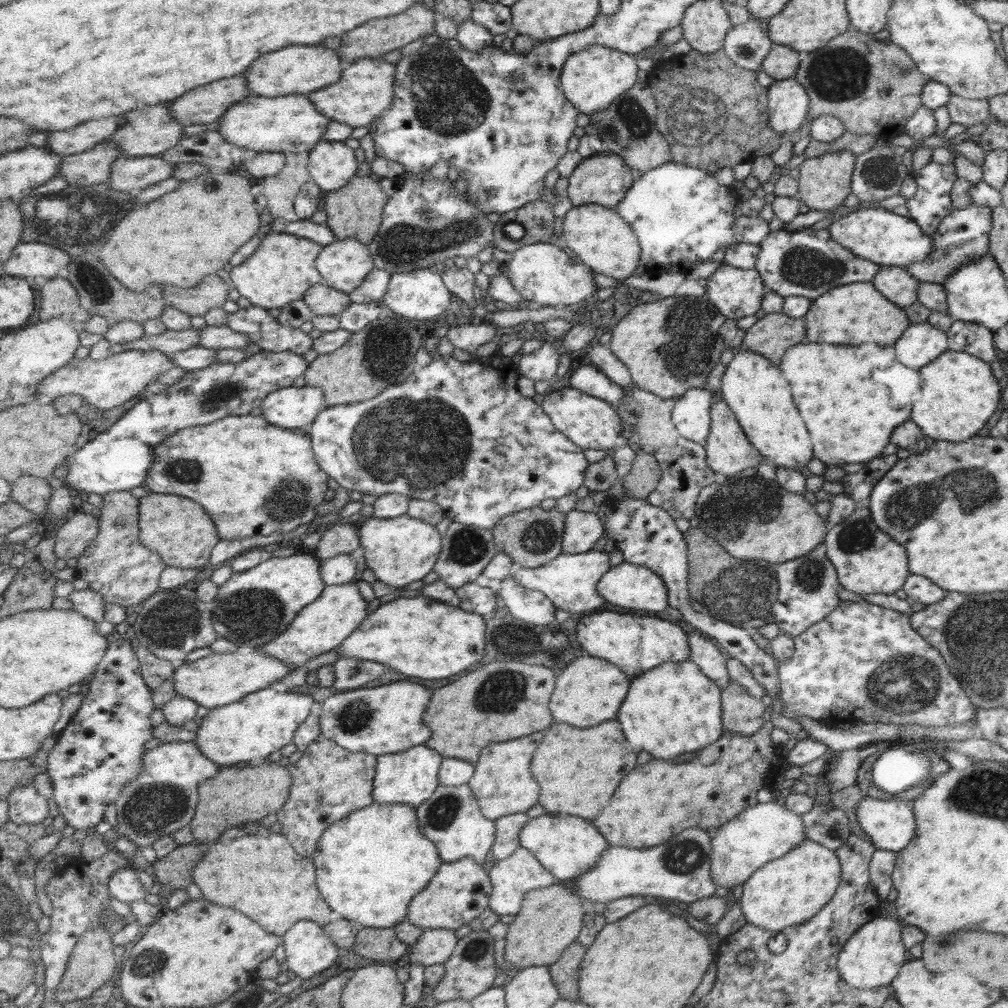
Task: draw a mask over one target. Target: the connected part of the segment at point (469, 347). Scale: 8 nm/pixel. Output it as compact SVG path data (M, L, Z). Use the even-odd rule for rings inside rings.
M469 321L463 325L450 324L447 338L459 349L475 353L480 346L494 342L498 338L497 326L491 322L486 324Z

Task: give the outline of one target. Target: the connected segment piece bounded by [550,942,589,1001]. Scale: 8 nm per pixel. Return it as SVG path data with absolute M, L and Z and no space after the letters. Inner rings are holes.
M576 942L566 950L560 962L550 967L561 995L565 999L581 1001L581 968L588 949L582 943Z

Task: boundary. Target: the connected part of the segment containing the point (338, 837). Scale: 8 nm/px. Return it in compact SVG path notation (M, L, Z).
M378 801L366 809L353 813L351 817L344 818L344 821L336 822L331 829L324 833L315 856L314 861L317 866L319 887L323 895L327 898L328 904L330 904L336 912L342 914L344 919L352 920L372 928L392 928L403 923L408 916L411 902L415 900L415 896L418 896L418 894L422 893L423 890L426 890L428 886L431 885L432 879L439 873L440 867L445 863L440 854L439 846L434 840L428 838L425 831L422 831L422 827L420 827L418 807L404 803L382 804Z

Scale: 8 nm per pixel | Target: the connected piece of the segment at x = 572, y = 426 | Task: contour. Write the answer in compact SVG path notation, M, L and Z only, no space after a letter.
M568 383L568 386L562 390L554 391L546 396L543 407L552 417L555 425L586 450L594 448L612 453L622 443L621 436L624 432L622 418L616 411L616 405L606 399L588 394Z

